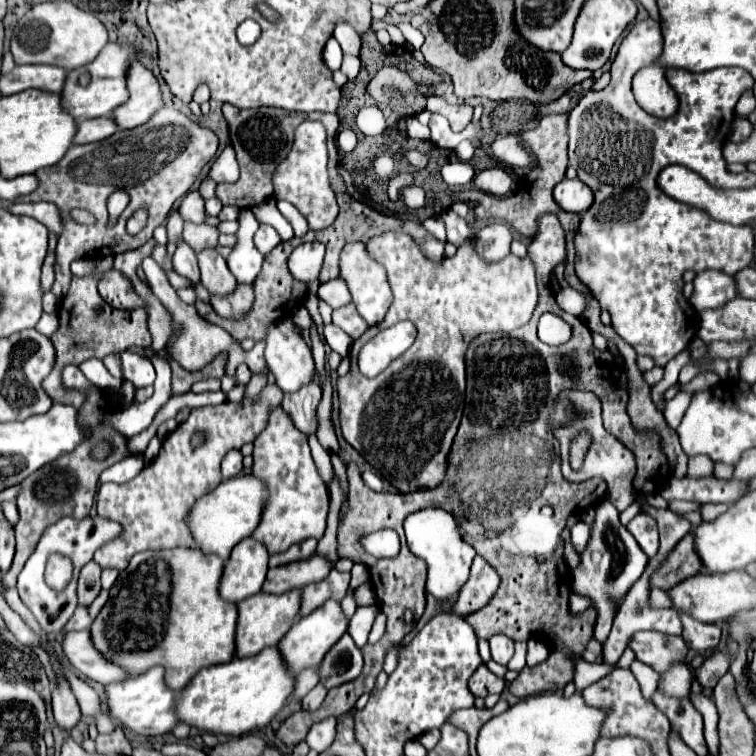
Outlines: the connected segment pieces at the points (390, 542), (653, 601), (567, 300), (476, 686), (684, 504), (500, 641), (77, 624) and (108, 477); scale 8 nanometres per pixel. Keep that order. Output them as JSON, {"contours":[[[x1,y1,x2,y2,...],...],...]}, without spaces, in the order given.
{"contours":[[[391,529,361,535,359,543,373,557,395,557,399,553,399,537]],[[659,588,651,589,649,596,649,605,654,609,672,608,671,599,669,599,667,592]],[[565,287,557,293,557,305,567,311,567,313,573,313,573,315,581,315,583,309,585,309,585,297,581,293,577,293,575,289,571,287]],[[485,665,477,667,477,671,469,679,469,691,475,697,487,697,489,693,499,693,505,689,505,679,493,675]],[[673,500,667,503,667,507,675,513,688,513,693,511,700,511,701,510,700,503,691,502,691,501,678,501]],[[493,635,489,643,491,643,493,659,501,665,507,665,509,659,513,657,513,639,509,639,507,635]],[[77,607,73,617,65,625,65,629,89,629,89,627,91,627,91,617,87,607]],[[129,457,129,459,123,459,115,465,111,465,109,469,105,469,101,473,101,483,105,481,113,481,113,483,125,483,129,481,131,477,135,477,139,471,143,469,143,459,139,457]]]}

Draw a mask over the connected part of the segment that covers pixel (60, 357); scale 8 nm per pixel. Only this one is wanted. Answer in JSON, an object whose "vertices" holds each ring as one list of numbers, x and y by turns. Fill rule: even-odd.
{"vertices":[[106,256,97,260,96,272,87,277,73,277,69,293,61,301,59,309,59,329,51,337,55,351,57,351,57,363,51,375,43,381,43,389,47,395,63,405,79,407,85,401,85,395,81,391,67,391,61,385,61,371,65,365,73,363,79,365,85,359,91,357,105,357,109,353,123,353,127,347,149,347,151,345,151,333,147,327,147,311,145,309,133,309,133,311,119,311,109,307,101,295,97,293,97,281,101,275,113,268,113,256]]}

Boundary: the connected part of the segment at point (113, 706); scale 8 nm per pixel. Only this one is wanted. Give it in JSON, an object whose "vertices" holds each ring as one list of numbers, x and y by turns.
{"vertices":[[153,667,137,677,105,685,105,705,109,715,119,725,145,737,169,733,169,729,179,723,175,715,175,697,177,695,163,683,163,667]]}

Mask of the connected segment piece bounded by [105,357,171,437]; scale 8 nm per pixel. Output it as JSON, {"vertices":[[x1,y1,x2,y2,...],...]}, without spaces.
{"vertices":[[155,357,153,367,157,371,157,379,153,383,153,389,155,389,153,395,145,403,131,403,131,405,119,409,117,413,109,413,105,417,125,437,133,437,133,435,141,433,143,429,147,429,153,423,159,409,171,399,171,367,169,367,169,363,161,357]]}

